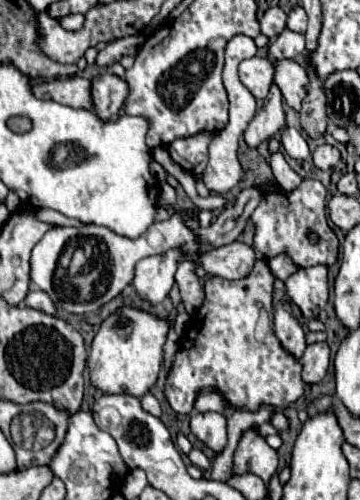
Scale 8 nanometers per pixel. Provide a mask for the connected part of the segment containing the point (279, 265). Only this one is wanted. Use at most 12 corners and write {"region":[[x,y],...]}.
{"region":[[284,254],[268,266],[274,278],[286,280],[296,272],[296,264]]}

